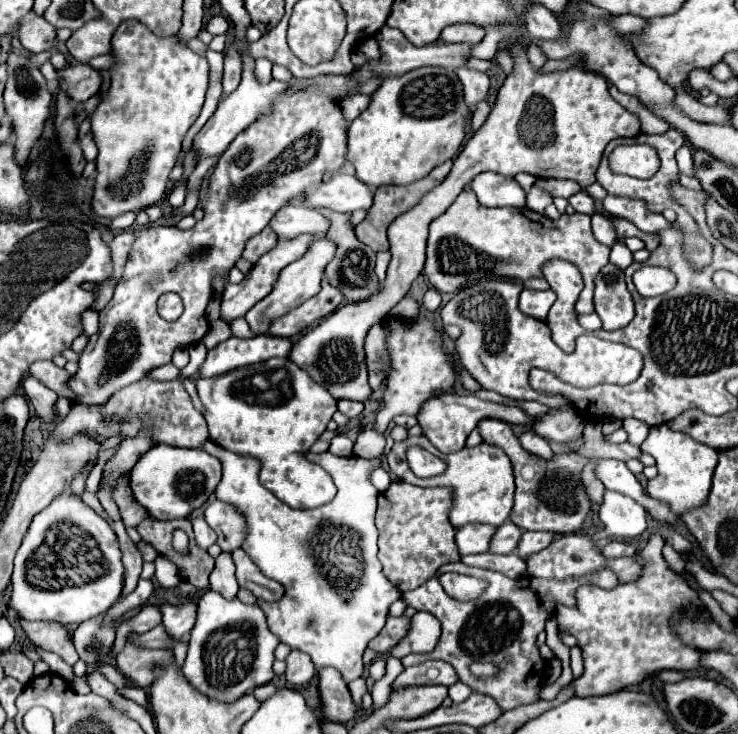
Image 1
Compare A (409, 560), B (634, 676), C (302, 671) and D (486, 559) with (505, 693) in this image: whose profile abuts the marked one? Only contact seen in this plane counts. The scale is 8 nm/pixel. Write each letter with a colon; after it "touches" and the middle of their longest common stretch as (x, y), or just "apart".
A: touches (431, 576)
B: touches (568, 605)
C: apart
D: touches (506, 575)

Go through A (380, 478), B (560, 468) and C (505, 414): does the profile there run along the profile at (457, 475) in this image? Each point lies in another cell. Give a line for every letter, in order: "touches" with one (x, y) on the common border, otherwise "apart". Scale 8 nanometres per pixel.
A: touches (388, 471)
B: touches (511, 469)
C: touches (439, 450)

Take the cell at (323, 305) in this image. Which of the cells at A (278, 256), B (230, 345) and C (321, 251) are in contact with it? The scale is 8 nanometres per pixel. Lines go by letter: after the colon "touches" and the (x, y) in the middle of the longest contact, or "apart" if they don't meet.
A: apart
B: touches (277, 336)
C: touches (295, 306)

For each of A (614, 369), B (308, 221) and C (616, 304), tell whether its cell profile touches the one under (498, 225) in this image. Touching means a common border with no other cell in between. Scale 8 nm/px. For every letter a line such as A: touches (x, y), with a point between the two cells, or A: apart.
A: touches (488, 279)
B: apart
C: touches (594, 285)

